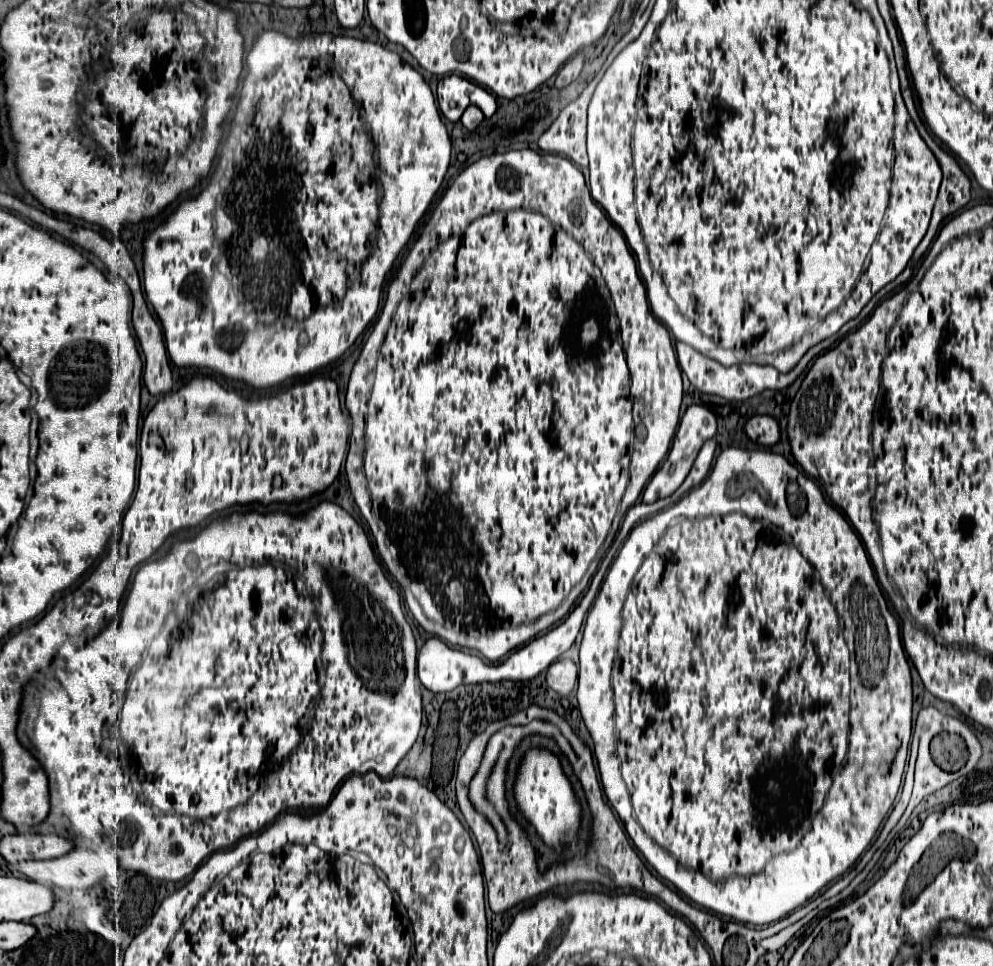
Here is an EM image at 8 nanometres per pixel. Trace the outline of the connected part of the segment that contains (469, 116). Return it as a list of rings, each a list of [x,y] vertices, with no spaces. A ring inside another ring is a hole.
[[[470,105],[466,111],[464,111],[464,115],[462,115],[462,125],[468,129],[468,131],[474,131],[478,125],[480,125],[480,121],[484,119],[484,115],[482,115],[482,111],[478,109],[478,107],[474,107],[474,105]]]

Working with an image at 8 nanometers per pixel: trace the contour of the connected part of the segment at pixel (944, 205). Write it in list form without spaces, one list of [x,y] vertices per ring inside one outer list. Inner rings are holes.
[[[898,65],[898,75],[900,75],[902,97],[904,97],[904,103],[906,103],[906,107],[908,107],[908,113],[910,113],[910,117],[912,117],[912,121],[914,121],[914,125],[916,125],[920,137],[926,141],[926,145],[930,147],[930,151],[936,155],[936,159],[938,159],[938,163],[940,163],[940,167],[942,167],[942,173],[944,173],[942,185],[940,185],[940,191],[938,191],[938,199],[936,199],[936,205],[934,205],[934,211],[932,211],[932,221],[930,221],[930,227],[936,227],[936,229],[938,229],[938,225],[940,225],[948,215],[956,213],[958,209],[962,209],[962,207],[970,201],[970,181],[968,181],[968,177],[964,175],[964,171],[960,169],[960,165],[954,161],[954,157],[952,157],[948,151],[944,151],[944,149],[938,145],[938,141],[932,137],[932,133],[926,129],[926,125],[924,125],[924,121],[922,121],[922,115],[920,115],[920,111],[918,111],[916,99],[914,99],[914,91],[912,91],[912,85],[910,85],[908,69],[906,69],[904,65]]]

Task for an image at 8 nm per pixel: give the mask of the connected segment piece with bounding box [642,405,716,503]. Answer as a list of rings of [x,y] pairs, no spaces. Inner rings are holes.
[[[690,405],[686,409],[684,417],[680,419],[680,425],[678,425],[676,437],[672,441],[672,447],[668,451],[668,457],[660,465],[660,469],[654,473],[654,477],[648,481],[648,485],[646,485],[644,493],[642,493],[642,501],[644,503],[654,503],[654,501],[658,501],[662,497],[672,495],[682,485],[682,481],[686,479],[686,475],[688,475],[688,471],[690,471],[690,467],[692,467],[692,463],[694,463],[702,443],[712,439],[714,433],[716,433],[716,417],[706,407],[702,407],[702,405]]]

